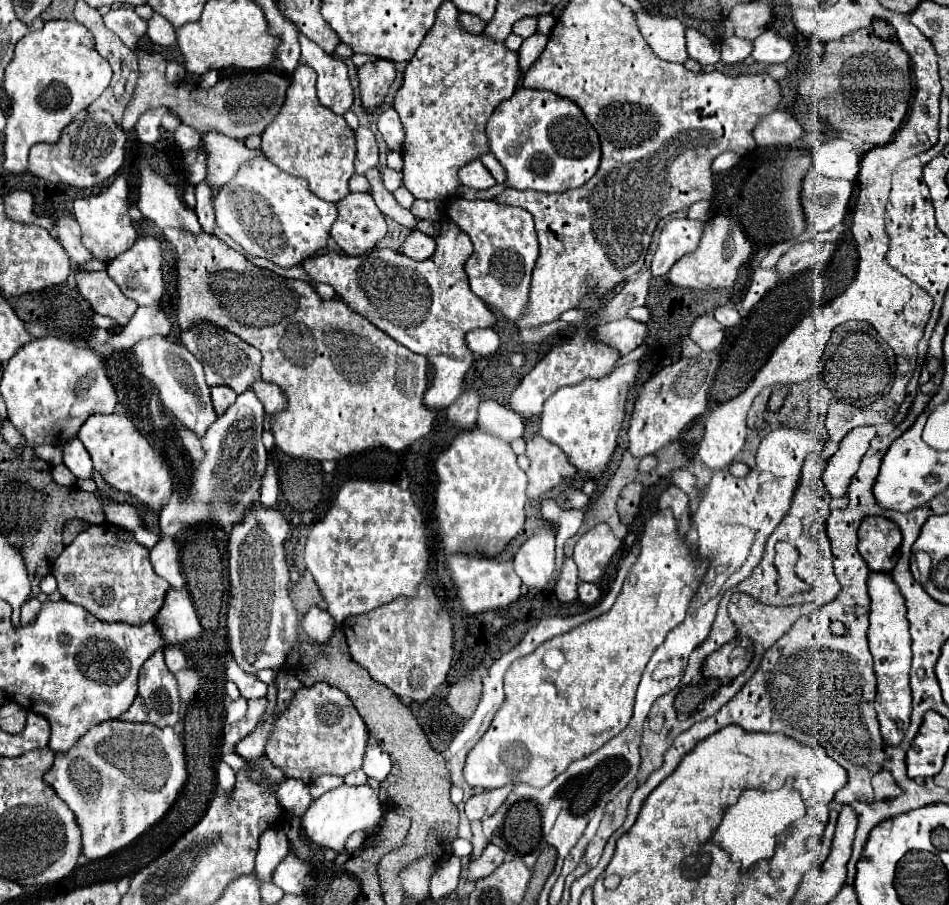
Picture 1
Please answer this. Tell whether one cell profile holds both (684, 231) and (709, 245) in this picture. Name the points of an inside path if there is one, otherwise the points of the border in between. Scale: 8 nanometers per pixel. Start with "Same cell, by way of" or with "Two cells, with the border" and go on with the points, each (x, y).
Two cells, with the border (667, 276), (671, 267), (681, 257), (686, 256), (687, 253), (695, 252), (702, 237), (704, 222)

